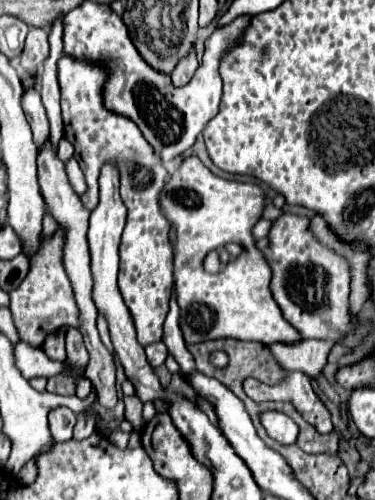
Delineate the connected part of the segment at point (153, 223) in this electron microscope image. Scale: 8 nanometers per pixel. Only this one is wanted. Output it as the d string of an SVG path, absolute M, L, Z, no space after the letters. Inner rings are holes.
M62 56L62 60L58 62L58 82L60 82L60 90L62 90L62 120L64 120L64 138L74 146L73 157L79 163L84 176L86 176L86 184L88 184L88 192L82 196L82 202L92 210L98 202L98 174L100 174L100 166L106 162L112 162L120 168L120 192L122 192L122 200L128 208L128 220L122 233L122 242L120 242L120 274L118 274L118 288L120 294L124 298L124 304L128 306L136 332L138 332L138 342L142 346L158 342L162 338L162 324L164 318L168 314L168 300L170 300L170 292L172 292L172 246L168 240L168 232L170 232L170 222L164 218L162 210L160 210L160 192L166 184L168 172L162 166L162 160L154 154L152 146L146 142L146 138L140 134L138 126L124 118L124 116L116 116L110 114L102 104L100 104L100 90L104 84L104 70L100 70L100 66L84 62L84 60L76 60L76 58L66 58Z

